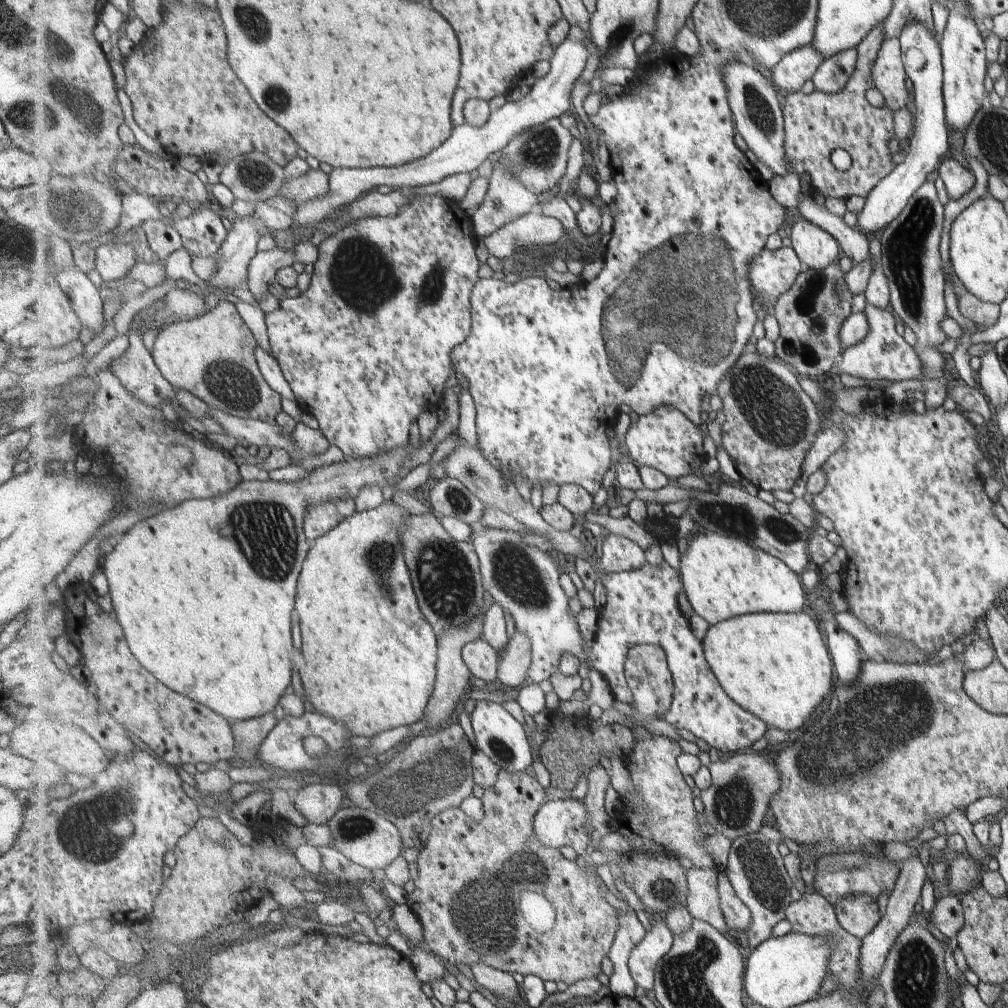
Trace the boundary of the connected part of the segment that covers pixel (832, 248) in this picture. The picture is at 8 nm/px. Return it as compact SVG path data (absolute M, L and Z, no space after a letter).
M806 218L793 225L791 236L806 269L826 270L844 255L840 241L831 232Z

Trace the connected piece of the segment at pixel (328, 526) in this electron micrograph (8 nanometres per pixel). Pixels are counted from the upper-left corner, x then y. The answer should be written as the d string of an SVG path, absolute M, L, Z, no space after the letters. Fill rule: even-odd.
M354 499L345 501L329 501L326 504L313 506L309 502L309 514L305 524L305 531L311 543L316 542L325 534L331 533L342 521L356 514Z

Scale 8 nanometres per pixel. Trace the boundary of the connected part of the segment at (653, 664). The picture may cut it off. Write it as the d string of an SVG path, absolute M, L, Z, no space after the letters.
M638 645L634 647L628 656L626 662L626 682L630 684L631 695L635 697L634 704L631 704L635 710L635 714L630 716L631 719L635 720L635 724L632 728L641 726L642 722L652 720L655 718L665 718L670 706L675 699L675 676L671 671L671 666L667 657L666 649L660 645Z

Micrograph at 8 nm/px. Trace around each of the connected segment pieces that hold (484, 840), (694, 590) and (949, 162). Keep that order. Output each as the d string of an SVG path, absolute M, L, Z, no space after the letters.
M507 770L499 772L498 782L485 790L483 801L485 802L486 818L483 821L477 821L472 818L462 808L448 809L440 816L433 820L432 836L428 839L428 844L422 849L418 858L419 877L416 880L415 890L407 895L406 902L412 907L412 910L420 916L420 920L425 926L425 936L427 937L428 948L436 955L443 958L446 964L453 971L459 970L469 973L473 965L484 960L484 956L489 956L490 966L495 969L502 969L509 973L520 972L525 976L537 973L542 975L545 980L562 980L568 985L576 984L580 980L588 980L590 978L599 979L603 973L602 962L606 958L610 958L612 949L619 934L620 915L619 910L614 908L600 890L600 871L596 864L592 861L587 862L594 876L590 876L588 872L580 870L578 862L570 860L564 856L561 849L551 847L540 840L539 834L535 827L535 820L540 809L546 802L546 788L542 786L542 782L538 777L532 776L530 772L513 773Z
M698 530L691 535L681 559L681 575L696 614L711 625L745 614L801 613L808 604L809 591L802 584L801 575L784 560L722 533Z
M953 157L946 158L936 169L947 190L950 200L956 200L971 190L975 183L972 171L962 167Z

